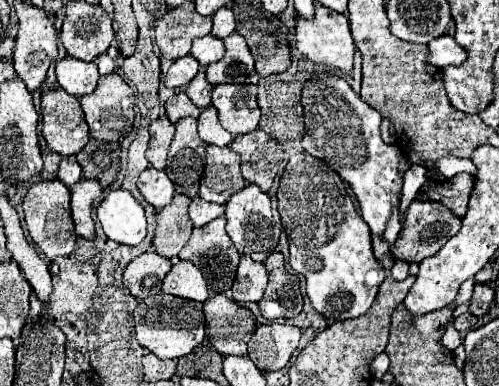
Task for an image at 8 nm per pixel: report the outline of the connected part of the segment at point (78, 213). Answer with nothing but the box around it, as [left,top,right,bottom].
[70,180,104,240]

